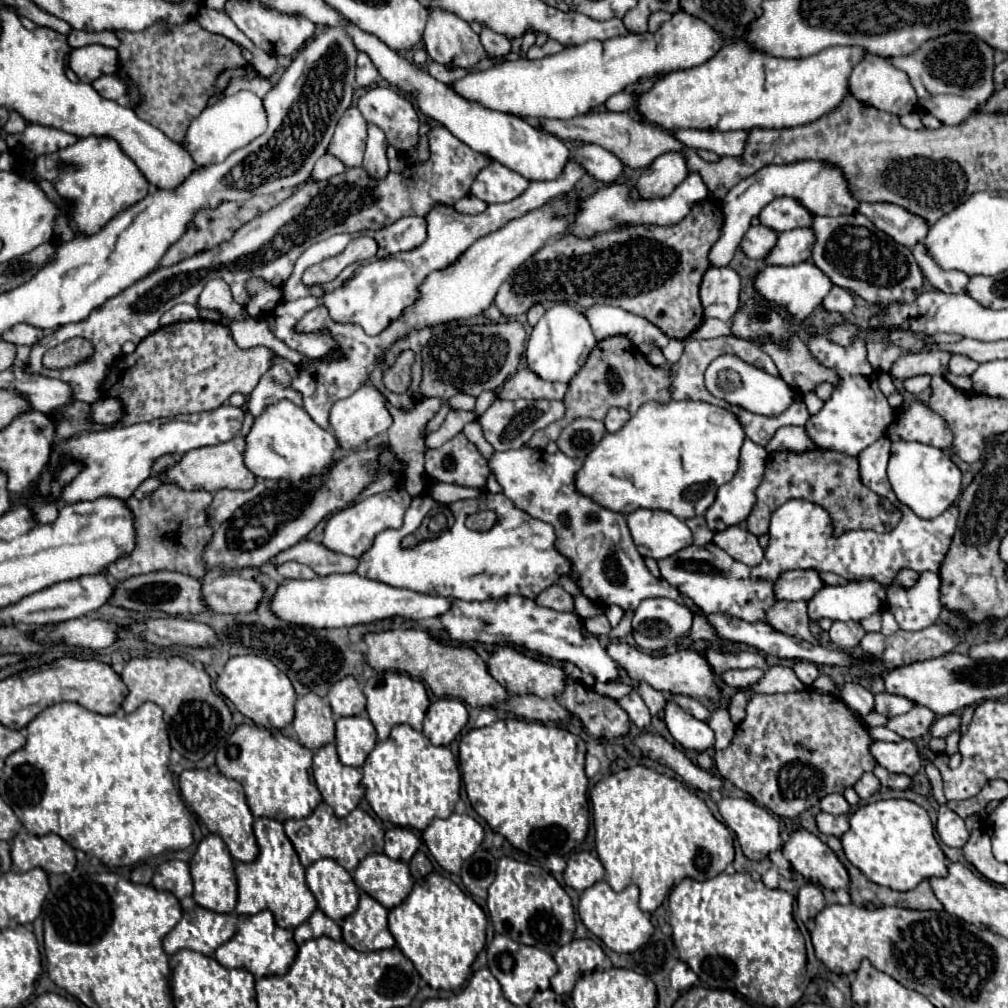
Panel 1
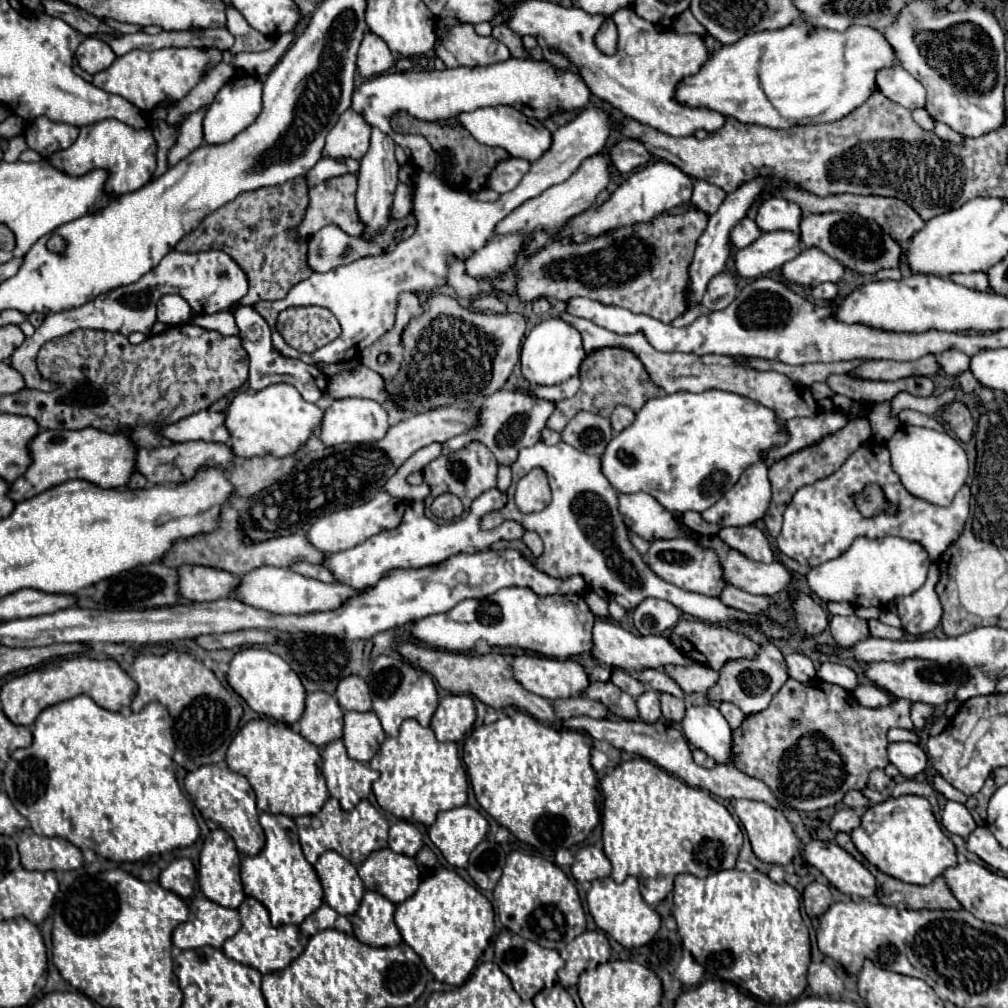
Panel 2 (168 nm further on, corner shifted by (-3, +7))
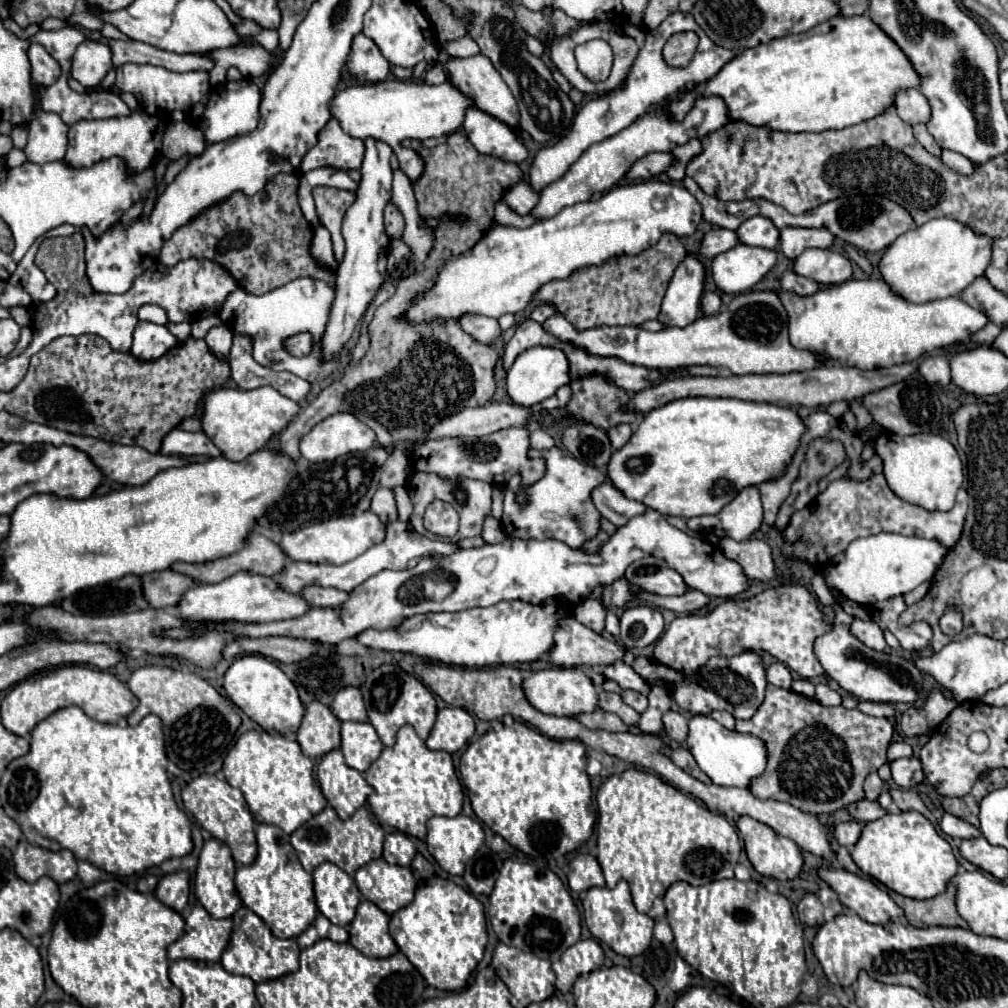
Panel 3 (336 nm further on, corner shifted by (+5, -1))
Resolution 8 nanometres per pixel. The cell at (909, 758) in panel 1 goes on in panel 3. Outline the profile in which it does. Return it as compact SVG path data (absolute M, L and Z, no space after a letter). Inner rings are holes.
M904 757L904 759L896 759L890 763L892 767L892 779L896 785L900 787L916 787L922 779L924 779L924 771L922 771L922 763L918 757Z

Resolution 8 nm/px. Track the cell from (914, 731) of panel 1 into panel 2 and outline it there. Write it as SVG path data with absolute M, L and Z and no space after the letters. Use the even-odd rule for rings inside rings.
M788 679L764 711L748 715L732 733L732 765L764 781L790 809L814 811L830 807L842 801L846 791L864 789L872 769L884 769L888 765L886 733L892 727L914 731L910 709L912 703L908 699L898 699L888 707L868 709L838 685L820 679L814 679L814 685ZM802 737L826 739L830 749L788 751Z

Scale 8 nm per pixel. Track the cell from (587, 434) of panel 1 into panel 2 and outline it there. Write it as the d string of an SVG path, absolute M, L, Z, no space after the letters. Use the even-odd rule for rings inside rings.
M580 411L560 433L562 441L572 445L578 451L584 451L588 455L602 455L606 449L606 443L614 437L612 425L608 419Z

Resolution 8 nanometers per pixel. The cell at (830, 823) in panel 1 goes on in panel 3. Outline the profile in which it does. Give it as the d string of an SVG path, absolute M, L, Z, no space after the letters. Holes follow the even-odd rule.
M848 821L848 823L838 823L834 829L834 837L840 845L852 849L856 845L856 841L860 839L862 833L862 823L858 821Z

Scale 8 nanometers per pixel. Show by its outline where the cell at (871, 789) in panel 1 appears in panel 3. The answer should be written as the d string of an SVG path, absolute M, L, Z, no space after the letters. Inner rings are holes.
M870 773L864 781L864 791L866 791L866 799L878 799L878 795L884 791L884 781L878 777L878 773Z

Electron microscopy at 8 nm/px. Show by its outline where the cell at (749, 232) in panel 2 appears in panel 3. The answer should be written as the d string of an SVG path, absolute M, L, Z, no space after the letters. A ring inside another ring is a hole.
M712 229L704 235L702 243L700 243L700 257L702 259L712 259L722 251L728 251L730 247L738 245L738 237L734 231L730 229Z

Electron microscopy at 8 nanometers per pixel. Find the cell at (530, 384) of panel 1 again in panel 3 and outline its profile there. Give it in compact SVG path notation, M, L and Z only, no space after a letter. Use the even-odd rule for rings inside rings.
M564 385L564 387L560 387L560 389L556 391L556 395L554 395L554 405L552 405L550 409L566 407L568 401L570 401L570 385Z

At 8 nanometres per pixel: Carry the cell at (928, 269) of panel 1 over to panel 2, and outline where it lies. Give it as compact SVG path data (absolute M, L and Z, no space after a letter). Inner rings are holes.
M956 273L956 275L950 275L948 279L954 281L954 283L958 283L958 285L976 289L976 291L988 291L990 289L988 279L986 279L986 273L966 273L966 275Z

